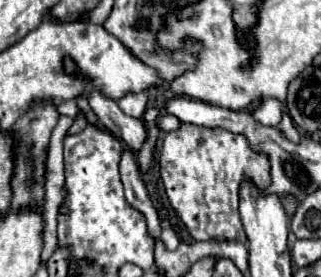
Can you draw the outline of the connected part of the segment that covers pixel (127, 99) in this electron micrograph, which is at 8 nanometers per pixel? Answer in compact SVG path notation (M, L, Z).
M143 89L139 93L127 93L125 97L119 99L119 107L125 115L131 115L131 117L137 117L141 119L143 117L143 111L145 111L145 105L147 105L147 95L149 95L151 89Z

